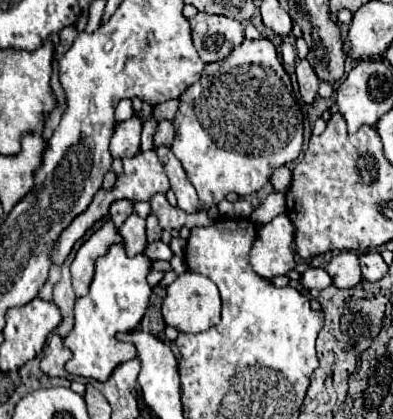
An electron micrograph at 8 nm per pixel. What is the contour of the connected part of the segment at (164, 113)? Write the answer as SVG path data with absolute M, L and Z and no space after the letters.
M167 100L167 102L163 102L163 104L159 104L159 106L153 108L153 118L157 122L161 122L161 120L173 120L175 108L177 108L177 100Z

